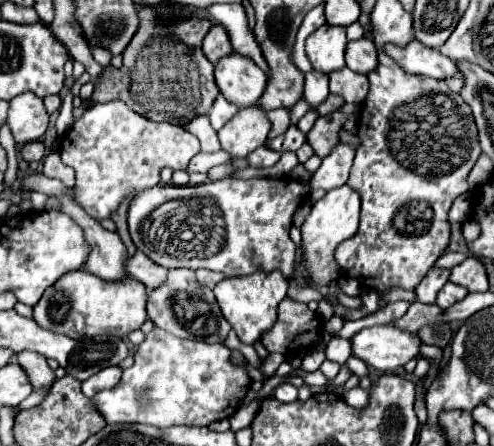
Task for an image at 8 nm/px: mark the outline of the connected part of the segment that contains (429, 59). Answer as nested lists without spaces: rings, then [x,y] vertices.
[[[415,39],[407,47],[387,45],[385,51],[409,73],[429,75],[435,79],[449,79],[449,77],[461,75],[461,71],[453,59],[441,55],[437,49],[425,47],[423,43],[419,43]]]

